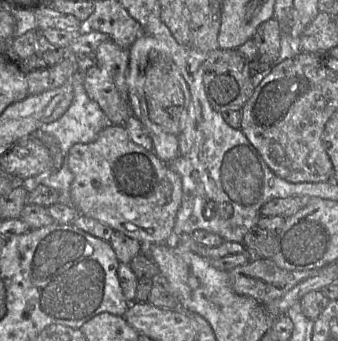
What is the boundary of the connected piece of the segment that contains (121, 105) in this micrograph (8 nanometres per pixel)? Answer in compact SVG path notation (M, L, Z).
M97 65L89 68L83 77L87 95L99 104L108 124L125 125L131 115L130 106L120 95L109 74Z

